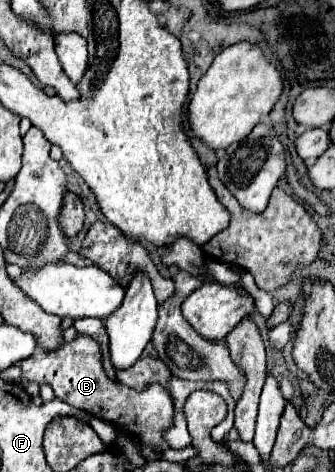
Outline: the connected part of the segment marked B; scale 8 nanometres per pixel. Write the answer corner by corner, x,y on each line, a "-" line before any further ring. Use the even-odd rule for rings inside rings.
80,335
72,343
64,343
58,351
50,353
36,351
34,355
30,355
30,359
20,363
20,369
24,385
48,383
60,401
80,411
86,411
98,419
104,419
118,429
124,429
124,433
138,437
146,445
158,447
158,451
168,449
168,445
162,439
162,431
168,429
174,415
174,405
168,391
164,391
164,387
154,383
146,391
138,393
132,391
130,387
124,387
122,383
110,381
106,371
102,369
100,347
92,337

